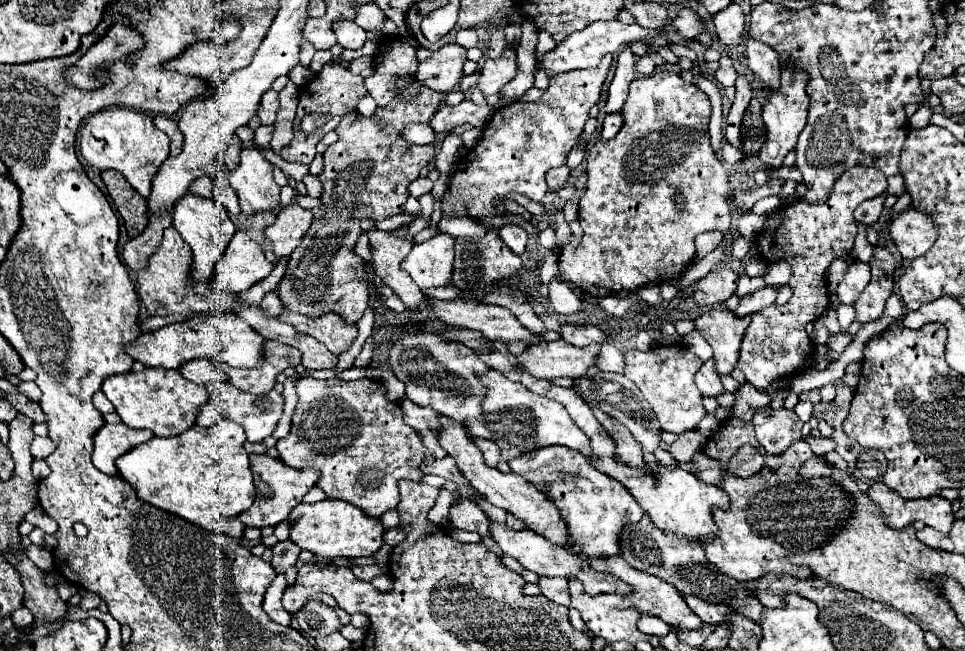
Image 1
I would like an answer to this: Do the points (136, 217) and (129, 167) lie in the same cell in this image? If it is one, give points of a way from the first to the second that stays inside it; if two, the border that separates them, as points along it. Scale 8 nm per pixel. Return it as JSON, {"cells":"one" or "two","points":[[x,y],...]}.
{"cells":"two","points":[[101,172],[107,170],[120,171],[126,178],[126,181],[147,200]]}

